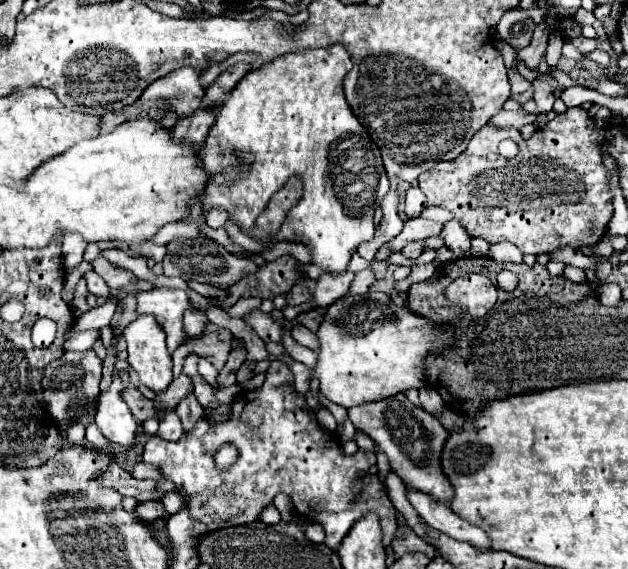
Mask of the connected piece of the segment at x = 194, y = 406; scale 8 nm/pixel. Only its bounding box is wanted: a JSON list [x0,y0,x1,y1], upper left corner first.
[175,396,205,434]

